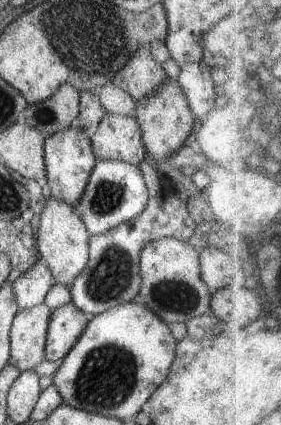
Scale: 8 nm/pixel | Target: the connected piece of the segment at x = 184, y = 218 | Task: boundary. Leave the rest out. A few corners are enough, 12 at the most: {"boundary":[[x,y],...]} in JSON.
{"boundary":[[144,159],[140,216],[91,236],[67,287],[96,316],[137,300],[149,242],[188,242],[197,224],[170,178]]}

